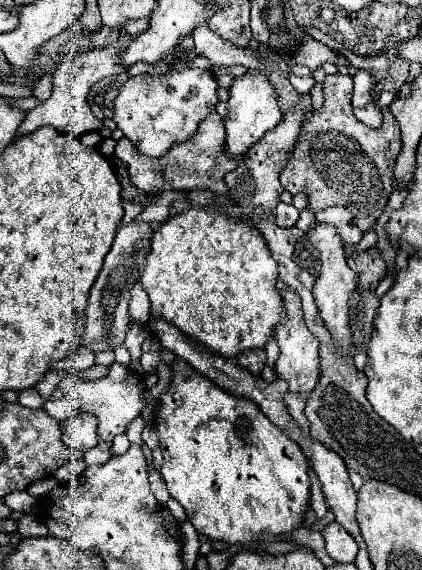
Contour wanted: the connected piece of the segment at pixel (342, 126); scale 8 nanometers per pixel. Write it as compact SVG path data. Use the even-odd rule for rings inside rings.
M327 75L323 83L323 107L321 111L309 111L305 115L303 127L299 141L293 149L293 153L287 159L285 169L281 171L281 185L287 189L291 195L295 193L305 193L309 197L309 209L313 213L325 209L325 207L335 207L341 205L349 209L355 215L357 227L365 233L375 225L379 215L383 213L389 195L393 193L393 165L397 159L397 153L401 151L401 135L399 135L399 123L395 121L393 113L389 107L383 107L383 125L379 129L369 129L363 125L351 107L351 89L353 89L353 79L349 75Z

